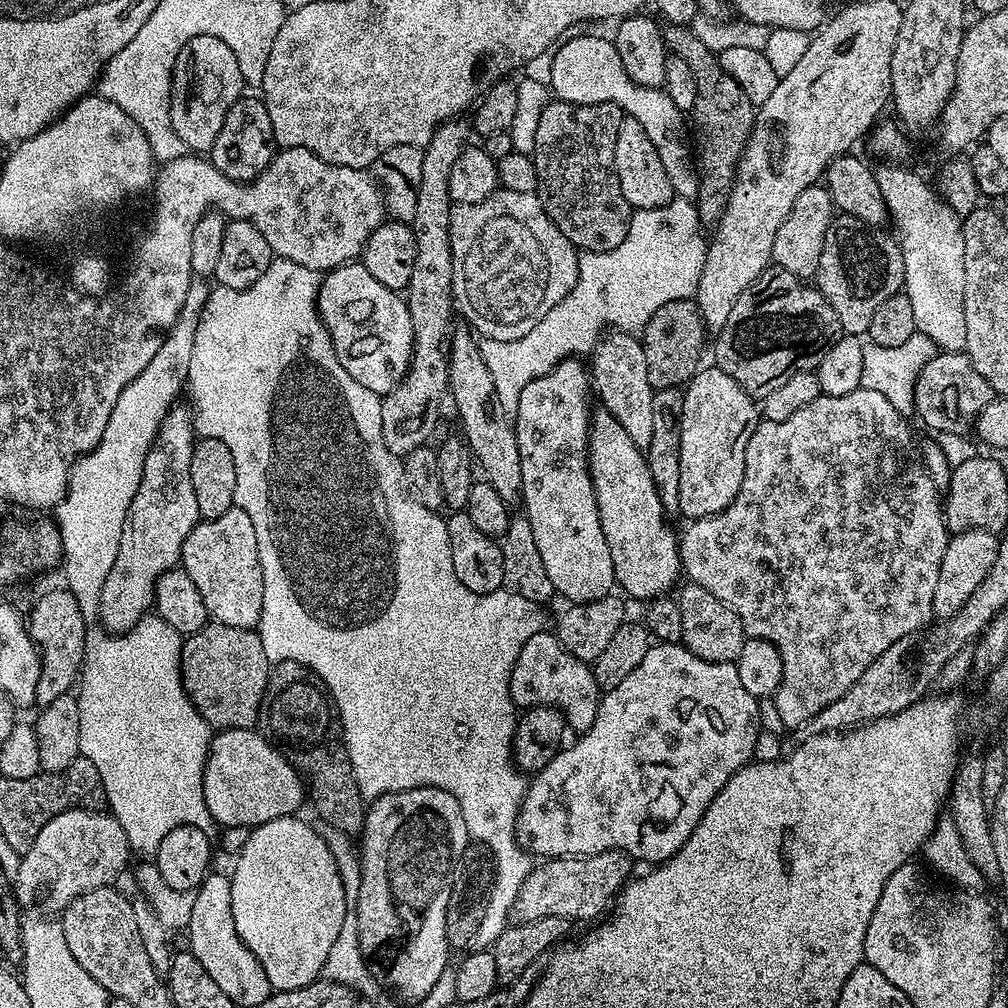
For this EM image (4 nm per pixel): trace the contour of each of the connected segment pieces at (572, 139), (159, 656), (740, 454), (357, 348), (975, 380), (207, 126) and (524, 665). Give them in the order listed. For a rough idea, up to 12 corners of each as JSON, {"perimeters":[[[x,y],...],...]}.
{"perimeters":[[[616,104],[539,109],[536,195],[579,251],[614,250]],[[161,616],[91,629],[80,755],[133,853],[214,821]],[[721,368],[683,389],[679,515],[738,494],[758,404]],[[362,262],[320,281],[316,311],[360,388],[412,361],[407,299]],[[964,352],[922,366],[914,412],[936,432],[960,434],[994,399]],[[195,36],[172,71],[172,125],[211,153],[245,88],[222,38]],[[551,631],[534,634],[510,674],[512,703],[548,704],[576,734],[594,726],[591,667]]]}

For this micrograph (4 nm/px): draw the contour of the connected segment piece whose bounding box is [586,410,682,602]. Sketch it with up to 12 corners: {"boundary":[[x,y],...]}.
{"boundary":[[609,412],[586,459],[616,584],[643,602],[682,576],[645,453]]}

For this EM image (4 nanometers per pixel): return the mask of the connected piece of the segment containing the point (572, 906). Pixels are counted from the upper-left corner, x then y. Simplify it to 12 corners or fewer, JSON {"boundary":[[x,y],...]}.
{"boundary":[[625,852],[545,859],[512,900],[519,922],[605,915]]}

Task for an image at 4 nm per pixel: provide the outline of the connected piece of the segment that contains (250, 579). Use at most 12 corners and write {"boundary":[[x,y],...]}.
{"boundary":[[246,510],[201,520],[180,564],[215,623],[259,625],[262,566]]}

